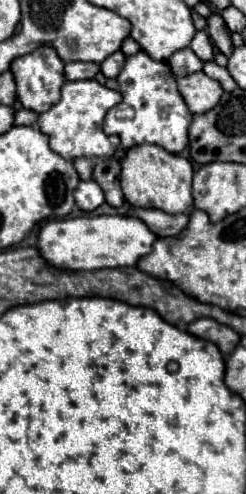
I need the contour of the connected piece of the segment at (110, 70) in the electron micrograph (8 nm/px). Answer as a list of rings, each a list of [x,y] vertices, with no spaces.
[[[118,50],[118,52],[114,52],[112,56],[108,56],[104,62],[102,62],[102,74],[106,76],[106,78],[116,78],[118,74],[120,74],[120,68],[124,66],[124,62],[126,62],[126,56]]]

